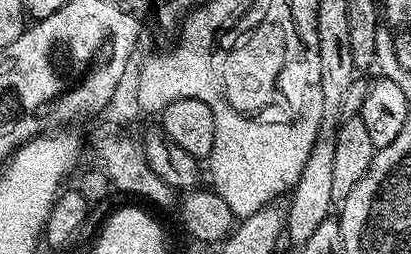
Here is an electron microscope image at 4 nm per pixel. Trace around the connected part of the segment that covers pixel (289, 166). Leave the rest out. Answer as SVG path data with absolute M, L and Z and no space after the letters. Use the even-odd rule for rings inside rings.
M200 94L198 100L212 106L214 112L214 148L206 159L206 170L212 173L211 189L216 191L226 204L230 204L230 212L240 220L249 218L264 206L271 206L277 201L279 194L287 195L295 186L298 176L302 176L302 168L306 164L306 156L310 156L310 148L314 148L314 140L318 136L318 128L314 122L300 122L296 126L258 126L246 124L246 120L236 118L226 102L222 104L222 94Z

